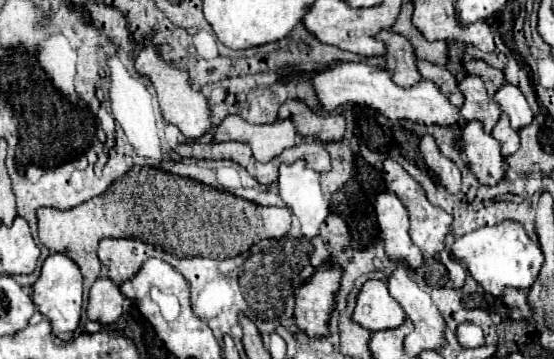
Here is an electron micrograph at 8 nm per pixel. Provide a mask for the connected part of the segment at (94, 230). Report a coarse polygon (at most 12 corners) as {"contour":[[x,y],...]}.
{"contour":[[133,167],[69,211],[39,209],[39,243],[83,271],[103,237],[225,259],[283,237],[287,207]]}

